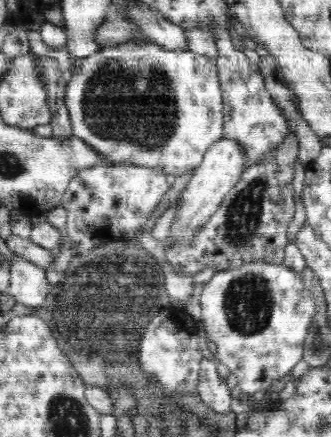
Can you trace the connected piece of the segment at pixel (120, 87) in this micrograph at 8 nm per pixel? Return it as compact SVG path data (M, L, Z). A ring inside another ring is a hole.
M133 38L131 42L125 42L125 44L102 47L97 54L87 56L87 58L77 60L77 62L72 62L71 78L69 78L67 86L65 86L65 105L67 105L67 110L69 111L69 120L71 121L71 126L73 127L73 134L77 138L80 138L85 144L87 144L87 146L90 146L93 150L95 150L95 152L98 152L102 158L108 160L108 162L114 162L115 165L119 162L121 162L121 164L128 164L130 162L131 165L149 167L155 170L155 172L162 172L163 174L168 175L171 180L176 176L181 176L181 174L185 174L186 172L196 169L201 164L203 156L205 155L205 152L207 152L207 148L209 148L214 142L217 142L217 140L221 140L224 131L222 90L220 89L220 80L218 77L216 61L212 58L195 54L189 50L167 50L165 48L161 48L158 44L155 44L152 41L147 40L147 42L145 42L144 40L138 40L138 38Z

